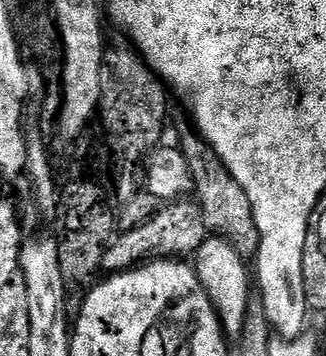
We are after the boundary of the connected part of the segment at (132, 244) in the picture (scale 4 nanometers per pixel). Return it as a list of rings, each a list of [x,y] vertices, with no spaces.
[[[170,201],[159,206],[158,212],[148,221],[144,221],[144,225],[121,232],[107,246],[102,258],[102,271],[106,273],[130,271],[144,263],[157,263],[159,259],[186,261],[198,254],[200,245],[204,245],[207,238],[208,232],[204,225],[202,209],[197,202]]]

